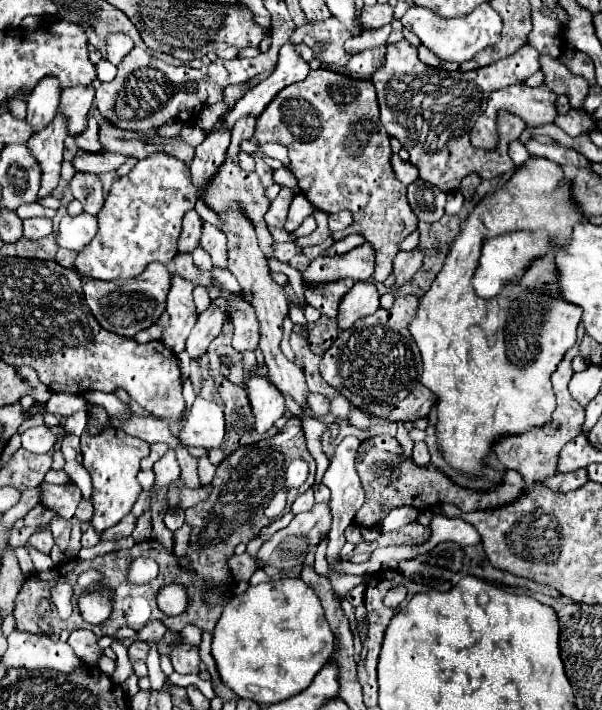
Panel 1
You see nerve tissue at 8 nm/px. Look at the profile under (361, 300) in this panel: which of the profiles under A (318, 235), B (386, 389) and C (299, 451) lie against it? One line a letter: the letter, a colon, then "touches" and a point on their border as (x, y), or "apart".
A: apart
B: touches (358, 320)
C: apart

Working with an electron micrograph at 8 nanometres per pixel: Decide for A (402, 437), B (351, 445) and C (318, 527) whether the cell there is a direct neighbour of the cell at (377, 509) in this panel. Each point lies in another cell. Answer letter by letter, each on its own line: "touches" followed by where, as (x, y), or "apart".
A: touches (401, 449)
B: touches (360, 482)
C: apart

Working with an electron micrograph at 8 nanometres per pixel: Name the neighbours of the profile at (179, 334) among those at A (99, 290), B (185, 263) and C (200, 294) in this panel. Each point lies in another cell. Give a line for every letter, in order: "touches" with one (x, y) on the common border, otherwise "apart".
A: touches (167, 293)
B: touches (184, 278)
C: touches (194, 302)

